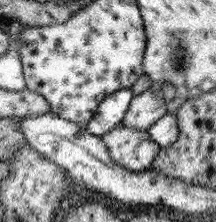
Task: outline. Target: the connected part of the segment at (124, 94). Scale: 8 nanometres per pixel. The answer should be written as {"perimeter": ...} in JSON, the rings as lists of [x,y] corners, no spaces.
{"perimeter":[[[120,89],[109,94],[95,108],[94,116],[84,130],[94,136],[102,136],[121,122],[132,97],[130,89]]]}

